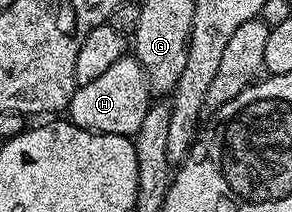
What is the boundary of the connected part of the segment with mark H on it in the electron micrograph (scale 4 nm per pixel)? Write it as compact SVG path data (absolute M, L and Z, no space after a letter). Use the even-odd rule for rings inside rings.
M126 54L101 74L95 82L79 85L66 109L71 123L88 132L101 132L115 136L135 136L150 105L150 89L144 68L131 55Z

